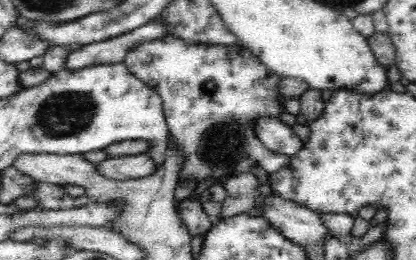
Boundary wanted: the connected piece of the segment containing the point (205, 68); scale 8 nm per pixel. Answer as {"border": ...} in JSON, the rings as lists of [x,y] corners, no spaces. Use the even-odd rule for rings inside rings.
{"border":[[[165,35],[153,42],[137,45],[126,54],[123,63],[133,76],[161,97],[169,140],[173,139],[183,155],[177,184],[194,183],[196,188],[203,179],[222,184],[226,176],[251,173],[255,167],[263,168],[271,175],[287,164],[288,157],[267,150],[255,132],[256,122],[261,117],[279,119],[285,108],[285,102],[278,93],[282,77],[269,70],[250,50],[237,44],[189,44],[175,36]]]}

